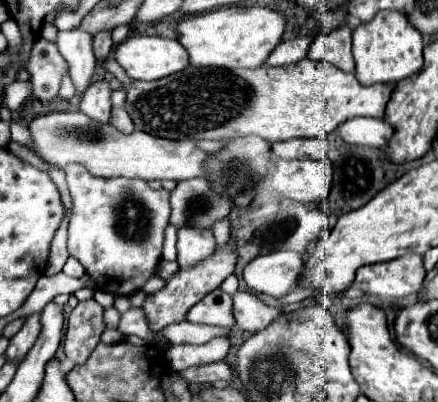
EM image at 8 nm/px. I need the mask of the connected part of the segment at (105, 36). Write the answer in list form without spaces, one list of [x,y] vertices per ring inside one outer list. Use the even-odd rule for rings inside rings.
[[[100,33],[98,37],[94,37],[94,45],[92,47],[94,47],[96,59],[104,61],[110,55],[110,51],[112,51],[112,37],[110,37],[110,33]]]

